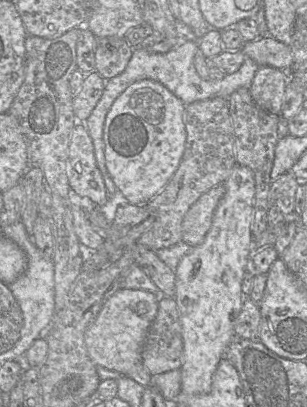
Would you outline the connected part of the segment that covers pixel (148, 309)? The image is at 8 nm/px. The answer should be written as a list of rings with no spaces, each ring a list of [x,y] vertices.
[[[119,289],[105,301],[84,335],[88,355],[96,366],[117,371],[144,387],[150,385],[152,375],[143,365],[142,349],[160,296],[142,289]]]

